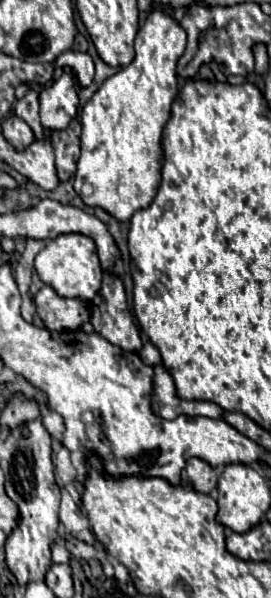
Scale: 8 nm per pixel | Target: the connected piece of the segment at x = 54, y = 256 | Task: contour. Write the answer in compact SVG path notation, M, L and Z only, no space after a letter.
M78 233L60 235L48 241L46 247L36 255L34 269L38 277L46 285L50 285L60 297L82 299L82 301L92 301L98 295L100 285L102 285L102 275L104 275L98 255L96 255L96 243L90 237L78 235Z

